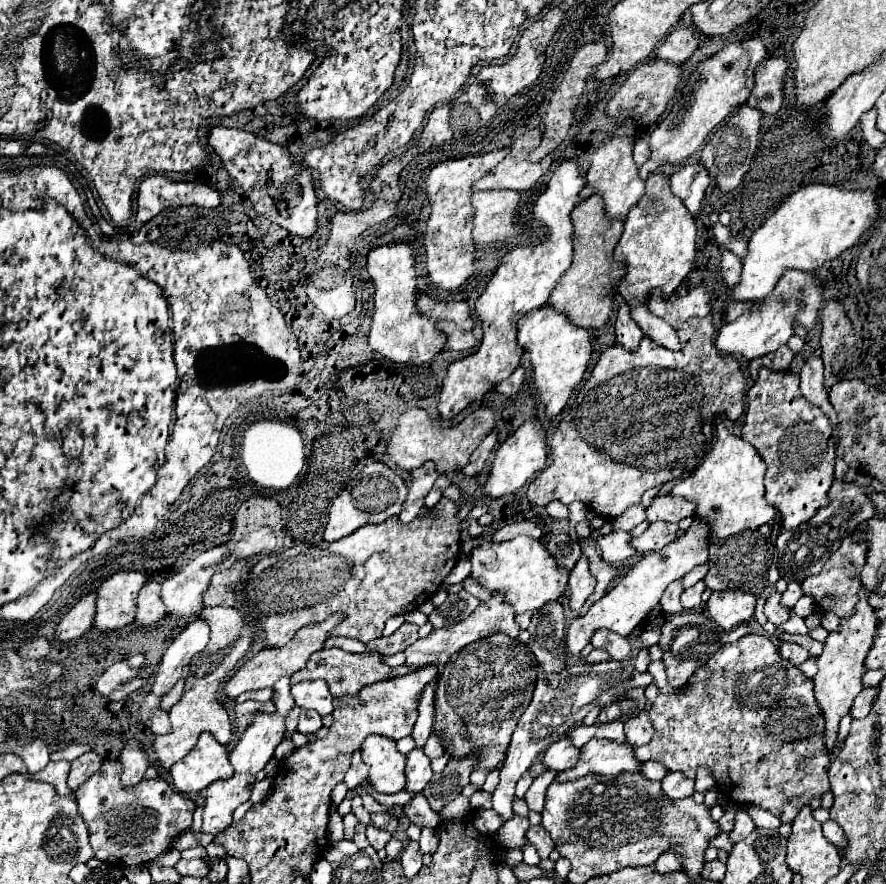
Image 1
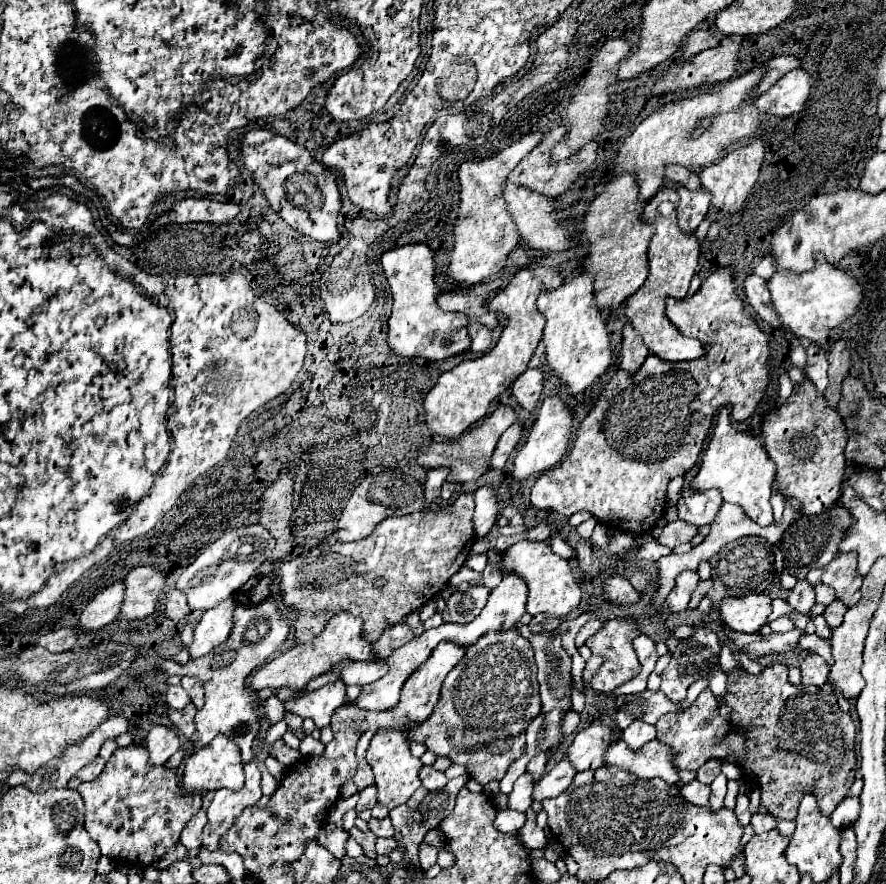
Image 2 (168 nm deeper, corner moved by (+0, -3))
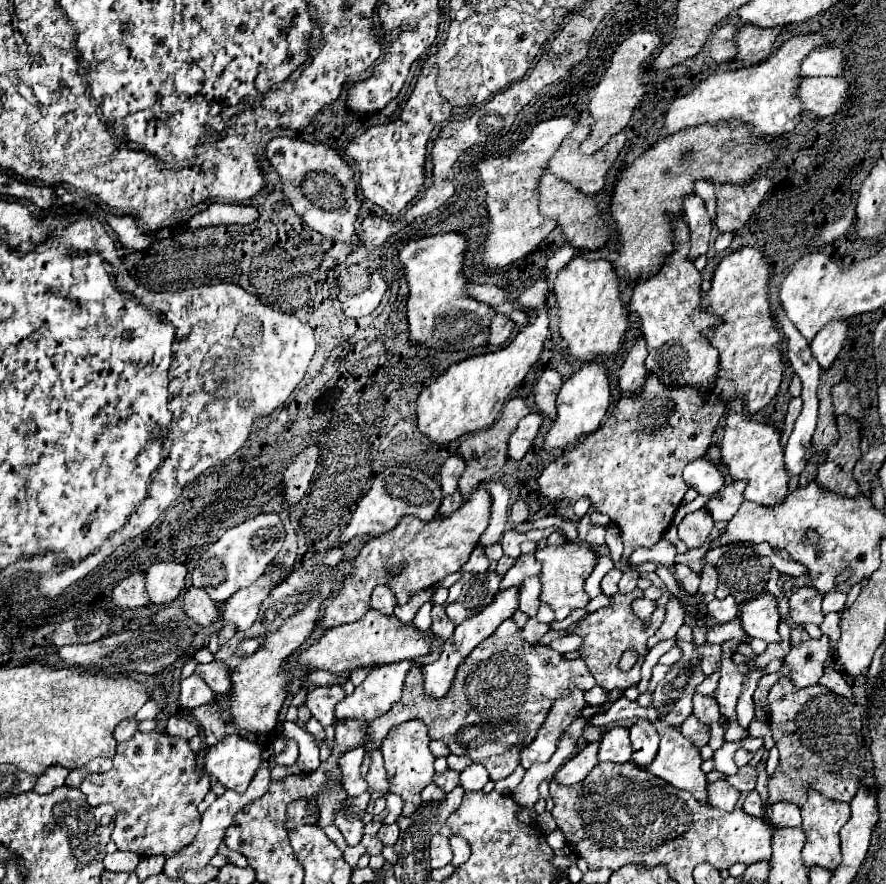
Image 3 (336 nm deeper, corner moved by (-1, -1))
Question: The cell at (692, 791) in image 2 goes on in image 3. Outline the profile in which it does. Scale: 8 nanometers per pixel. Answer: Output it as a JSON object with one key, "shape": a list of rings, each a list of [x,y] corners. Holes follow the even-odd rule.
{"shape":[[[716,781],[716,783],[708,783],[708,803],[712,807],[724,809],[724,811],[734,811],[738,799],[740,799],[740,791],[734,789],[728,781]]]}

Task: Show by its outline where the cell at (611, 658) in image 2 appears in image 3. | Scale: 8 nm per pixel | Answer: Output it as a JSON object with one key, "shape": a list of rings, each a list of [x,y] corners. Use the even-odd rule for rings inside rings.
{"shape":[[[636,589],[628,595],[622,595],[622,593],[616,593],[612,599],[610,599],[610,605],[608,607],[602,607],[598,609],[596,613],[590,613],[588,617],[580,619],[574,627],[572,633],[578,633],[582,637],[582,647],[580,647],[580,657],[586,661],[592,677],[596,679],[596,685],[600,685],[604,691],[612,691],[612,689],[628,689],[632,685],[636,685],[640,681],[640,667],[642,667],[642,661],[646,657],[646,641],[658,631],[658,627],[662,625],[664,621],[664,615],[666,615],[666,609],[664,607],[658,607],[650,619],[648,625],[644,625],[632,611],[632,601],[636,599],[636,593],[640,593],[640,597],[644,597],[642,589]],[[626,649],[636,649],[640,653],[638,657],[638,663],[630,669],[630,671],[620,671],[618,669],[618,661],[622,657],[622,653]]]}

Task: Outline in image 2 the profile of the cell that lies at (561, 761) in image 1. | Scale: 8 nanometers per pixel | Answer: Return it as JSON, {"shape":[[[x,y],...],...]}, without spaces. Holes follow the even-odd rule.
{"shape":[[[593,723],[573,737],[573,743],[567,747],[565,759],[569,759],[569,763],[577,771],[597,769],[603,765],[603,753],[611,743],[609,739],[611,729],[603,723]]]}

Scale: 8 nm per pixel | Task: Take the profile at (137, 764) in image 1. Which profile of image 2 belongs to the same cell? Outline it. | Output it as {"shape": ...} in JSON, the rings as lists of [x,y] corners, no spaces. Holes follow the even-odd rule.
{"shape":[[[155,725],[141,745],[149,753],[149,765],[163,765],[181,747],[181,741],[173,729]]]}

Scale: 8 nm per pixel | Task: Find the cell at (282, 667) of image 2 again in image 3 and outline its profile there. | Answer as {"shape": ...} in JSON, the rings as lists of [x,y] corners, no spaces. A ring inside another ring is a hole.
{"shape":[[[370,609],[360,621],[328,629],[320,641],[300,653],[298,661],[300,665],[332,673],[342,673],[346,669],[356,669],[364,665],[412,661],[414,657],[430,653],[430,635],[432,633],[422,633],[420,629],[416,629],[414,623],[402,623],[396,615],[388,617],[376,609]]]}

